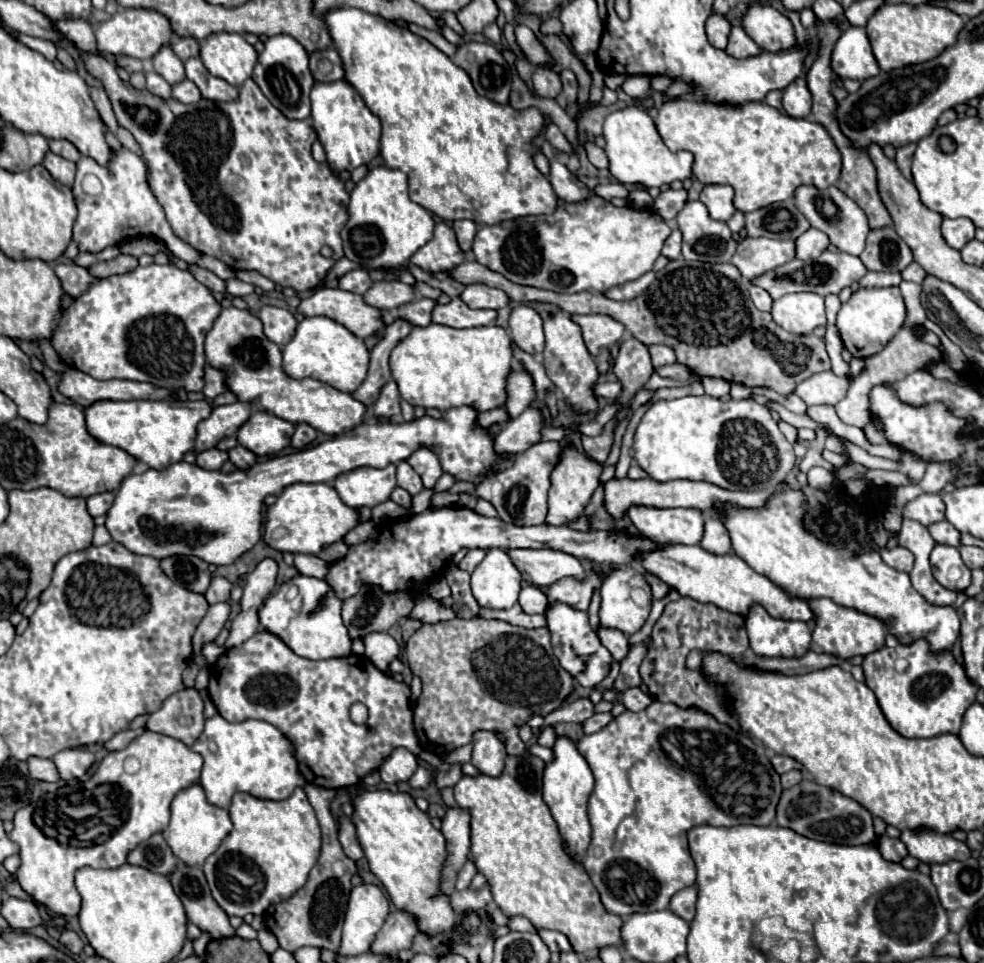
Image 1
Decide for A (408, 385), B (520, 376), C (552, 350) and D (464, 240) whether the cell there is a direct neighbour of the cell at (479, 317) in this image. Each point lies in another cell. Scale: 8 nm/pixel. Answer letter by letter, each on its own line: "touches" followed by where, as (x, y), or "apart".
A: touches (461, 327)
B: apart
C: apart
D: apart

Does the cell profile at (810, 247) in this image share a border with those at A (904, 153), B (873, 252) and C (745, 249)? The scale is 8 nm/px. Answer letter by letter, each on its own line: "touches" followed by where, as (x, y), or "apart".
A: apart
B: apart
C: touches (794, 248)

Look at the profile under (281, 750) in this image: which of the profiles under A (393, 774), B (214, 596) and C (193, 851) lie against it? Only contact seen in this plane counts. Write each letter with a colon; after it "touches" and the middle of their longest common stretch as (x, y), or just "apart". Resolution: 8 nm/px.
A: apart
B: apart
C: touches (209, 800)

